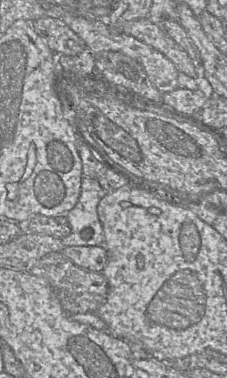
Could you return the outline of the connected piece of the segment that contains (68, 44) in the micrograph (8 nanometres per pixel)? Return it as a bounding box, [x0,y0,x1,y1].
[32,17,86,56]

